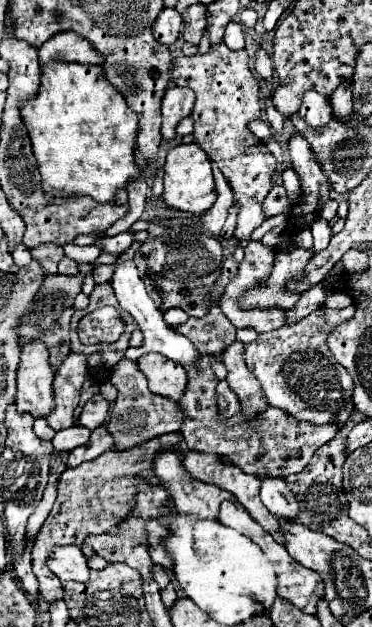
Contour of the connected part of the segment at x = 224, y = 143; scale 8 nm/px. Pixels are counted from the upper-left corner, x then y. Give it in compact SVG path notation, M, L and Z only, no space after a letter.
M221 41L219 45L213 45L205 55L175 57L171 75L177 87L189 87L197 95L191 115L195 121L193 137L197 139L199 147L209 155L209 159L219 165L221 173L233 189L235 201L239 205L235 237L249 239L251 233L265 221L263 201L273 187L273 173L277 167L275 157L269 153L263 141L257 139L247 127L251 119L261 117L257 97L259 81L249 67L249 55L247 51L231 51Z

